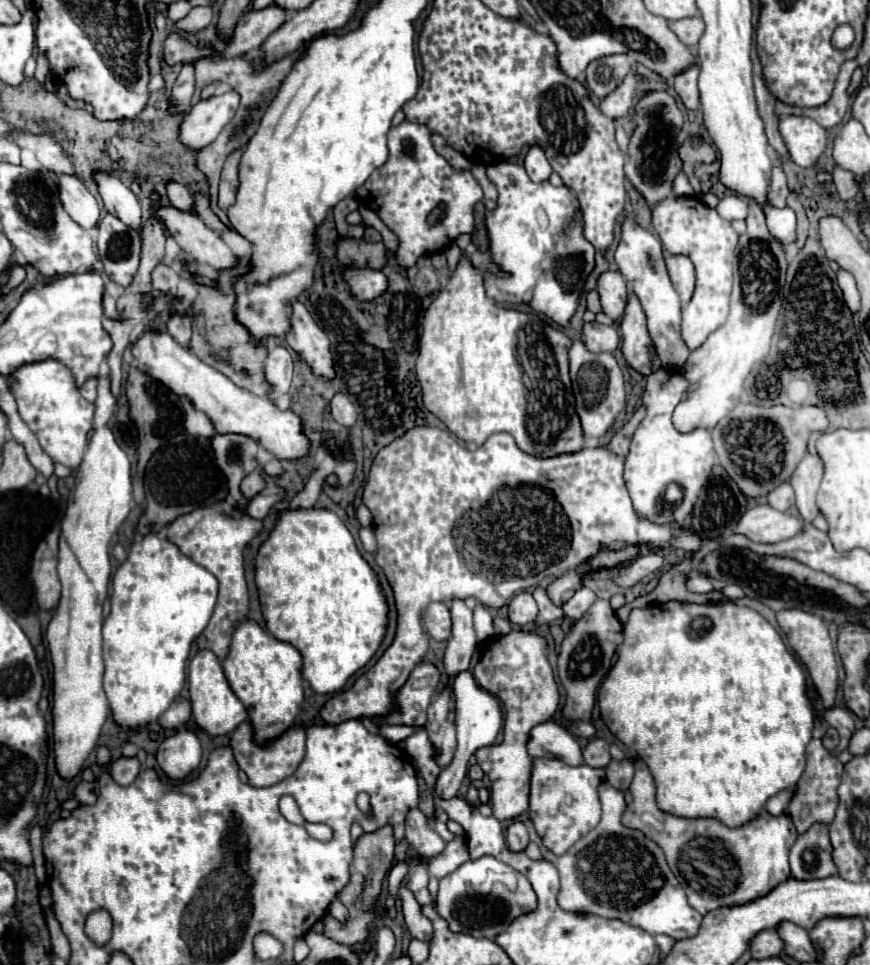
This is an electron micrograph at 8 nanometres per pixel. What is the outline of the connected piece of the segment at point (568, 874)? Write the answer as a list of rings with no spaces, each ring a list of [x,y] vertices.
[[[602,783],[598,795],[602,803],[600,823],[586,837],[576,841],[564,855],[550,853],[536,835],[532,821],[524,821],[530,833],[530,841],[540,847],[540,853],[546,861],[558,867],[562,881],[558,905],[566,911],[594,913],[606,919],[620,919],[652,935],[664,933],[674,939],[694,937],[700,929],[702,915],[688,905],[684,889],[672,875],[662,849],[654,841],[646,839],[640,831],[626,829],[624,835],[624,825],[620,823],[620,817],[626,809],[626,801],[620,791],[616,791],[608,783]]]

